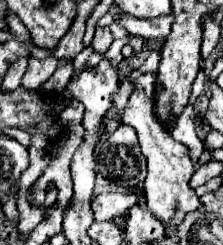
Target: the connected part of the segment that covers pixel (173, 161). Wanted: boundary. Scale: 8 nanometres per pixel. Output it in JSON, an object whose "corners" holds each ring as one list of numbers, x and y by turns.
{"corners":[[144,74,134,80,134,90,122,112,122,122,136,130,140,146,142,146,142,154,148,160,148,176,144,182,144,196,146,196,148,208,152,210,152,214,158,220,176,228,188,212,200,208,202,204,200,204,196,192,188,188,188,180,194,174,194,164,188,156,188,148,184,144,176,142,172,138,172,134,156,120,156,116,152,112,154,80,156,80,154,74]]}

